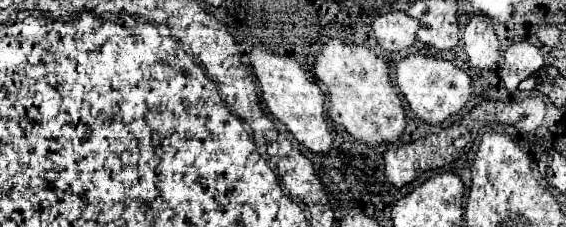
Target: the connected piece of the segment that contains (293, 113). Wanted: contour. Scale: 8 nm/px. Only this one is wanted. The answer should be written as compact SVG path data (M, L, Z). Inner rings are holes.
M253 47L251 51L247 51L247 59L261 85L263 101L267 103L267 109L273 113L273 117L279 119L287 127L287 131L309 151L327 153L333 137L325 119L325 95L317 87L317 83L307 81L301 65L287 55L277 55L265 51L263 47Z

